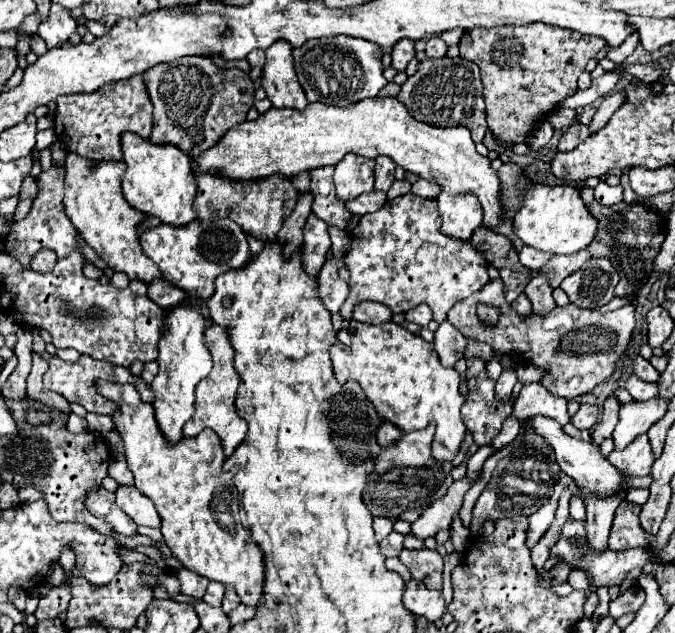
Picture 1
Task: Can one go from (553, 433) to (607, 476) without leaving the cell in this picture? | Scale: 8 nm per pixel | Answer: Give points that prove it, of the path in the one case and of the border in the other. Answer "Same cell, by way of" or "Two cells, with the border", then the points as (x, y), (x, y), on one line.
Same cell, by way of (578, 463)

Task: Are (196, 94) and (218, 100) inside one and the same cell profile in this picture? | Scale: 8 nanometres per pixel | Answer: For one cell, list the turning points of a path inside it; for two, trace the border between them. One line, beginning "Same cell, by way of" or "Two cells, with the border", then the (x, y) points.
Same cell, by way of (210, 91)

